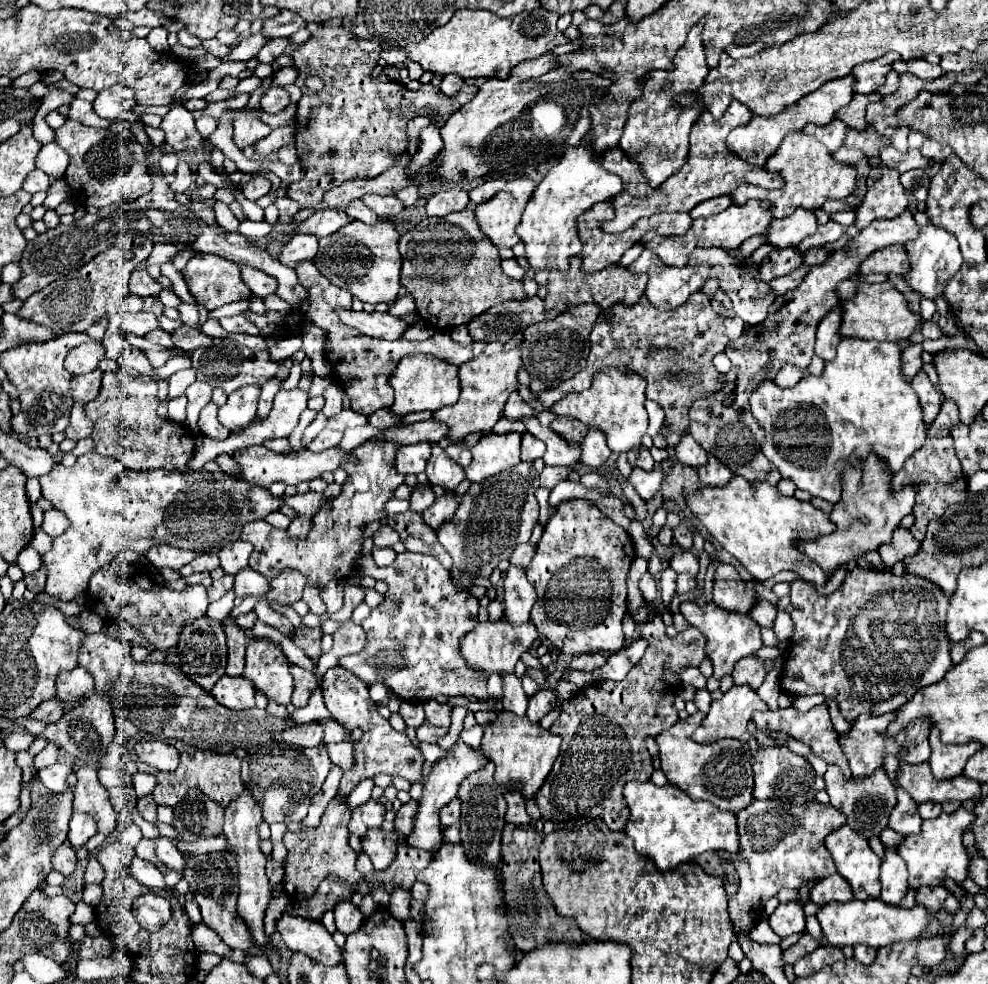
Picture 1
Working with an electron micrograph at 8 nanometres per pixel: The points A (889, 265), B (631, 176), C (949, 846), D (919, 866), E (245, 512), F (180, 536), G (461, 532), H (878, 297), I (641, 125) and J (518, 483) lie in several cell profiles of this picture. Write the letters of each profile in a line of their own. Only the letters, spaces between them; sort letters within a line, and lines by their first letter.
A
B
C D
E F
G J
H
I

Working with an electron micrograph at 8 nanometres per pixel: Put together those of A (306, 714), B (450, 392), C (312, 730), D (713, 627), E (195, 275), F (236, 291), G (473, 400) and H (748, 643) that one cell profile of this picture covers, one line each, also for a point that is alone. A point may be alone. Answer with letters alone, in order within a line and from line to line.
A
B
C
D H
E F
G

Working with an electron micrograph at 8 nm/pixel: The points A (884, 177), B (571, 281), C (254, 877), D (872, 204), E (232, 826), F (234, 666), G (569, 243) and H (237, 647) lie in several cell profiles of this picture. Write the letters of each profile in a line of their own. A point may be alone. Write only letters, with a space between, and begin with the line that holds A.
A D
B
C E
F H
G

